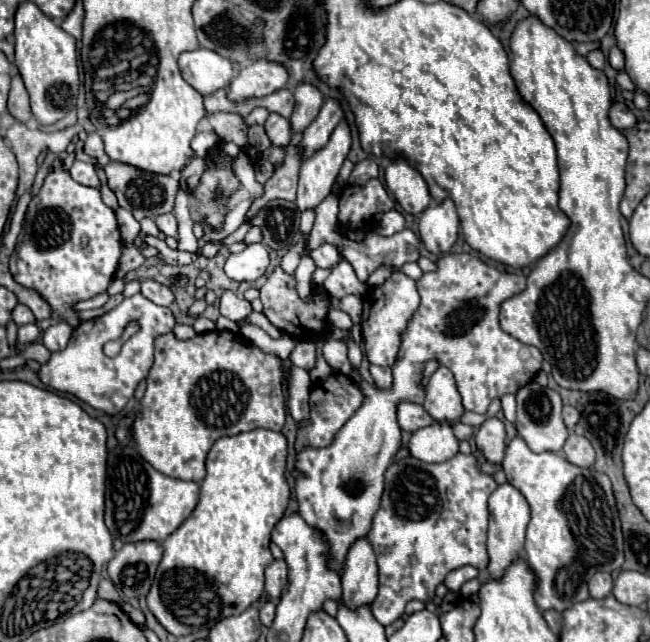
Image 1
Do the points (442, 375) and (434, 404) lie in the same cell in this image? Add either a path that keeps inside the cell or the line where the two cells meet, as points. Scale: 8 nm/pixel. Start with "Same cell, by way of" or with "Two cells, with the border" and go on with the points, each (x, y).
Same cell, by way of (445, 391)

